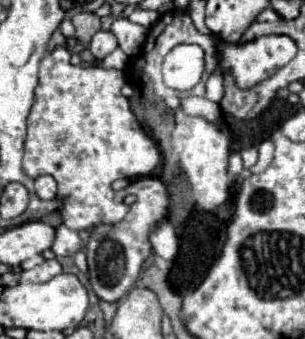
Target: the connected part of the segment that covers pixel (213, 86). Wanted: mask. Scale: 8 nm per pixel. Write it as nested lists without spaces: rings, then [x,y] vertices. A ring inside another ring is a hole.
[[[211,75],[207,79],[207,99],[219,103],[223,97],[223,75]]]

